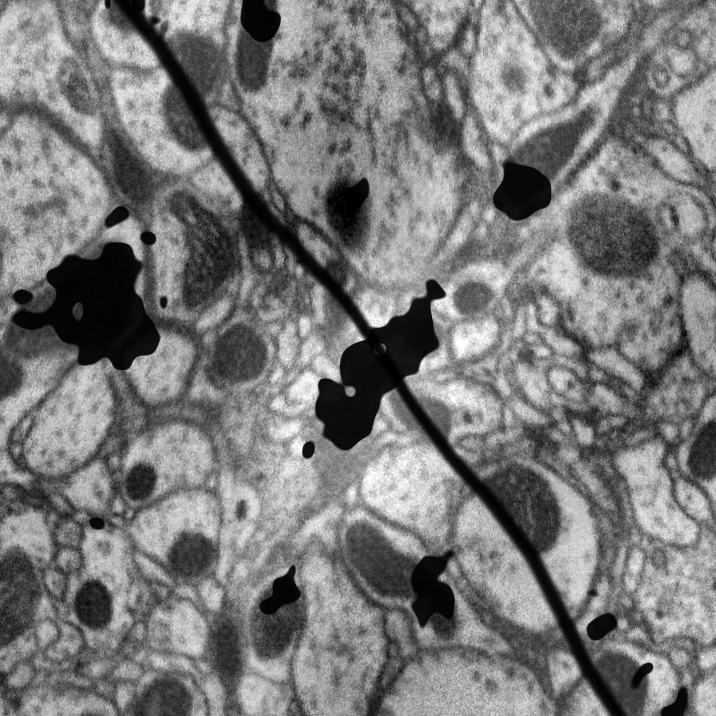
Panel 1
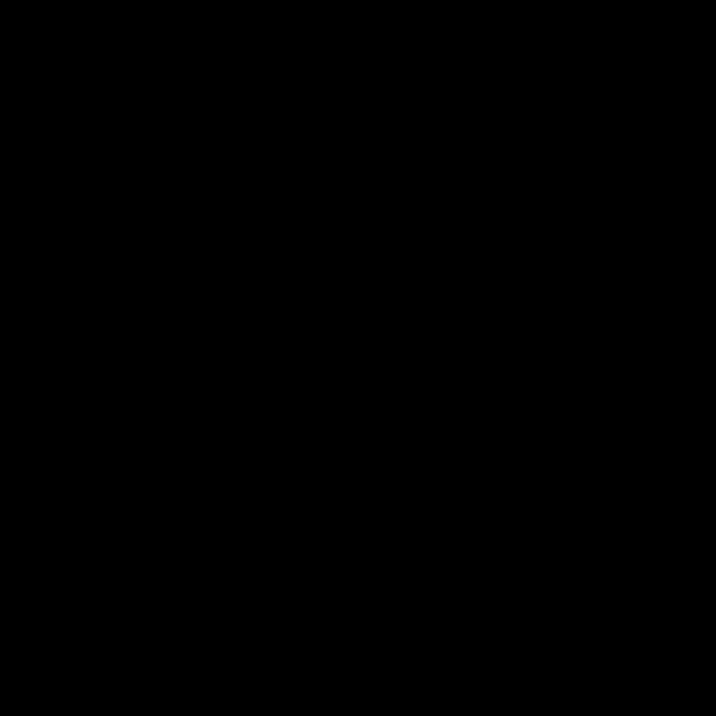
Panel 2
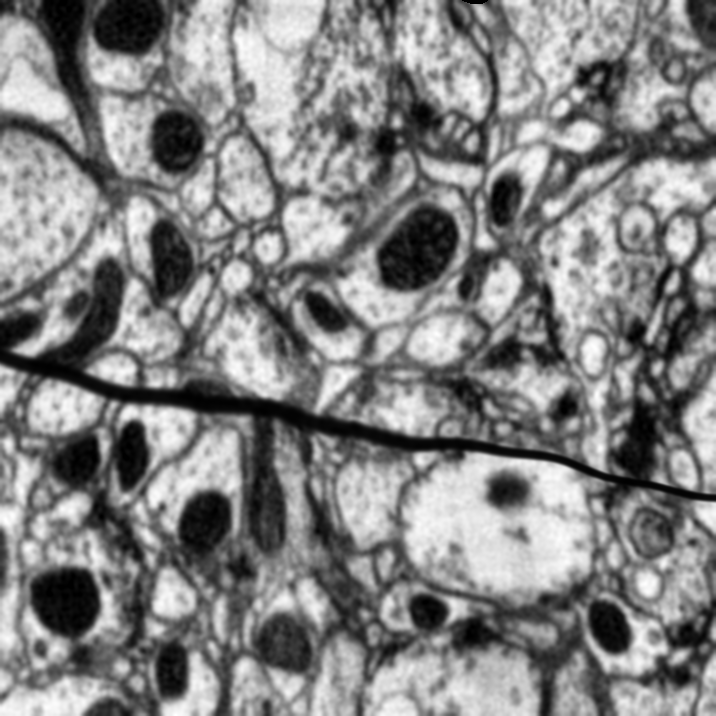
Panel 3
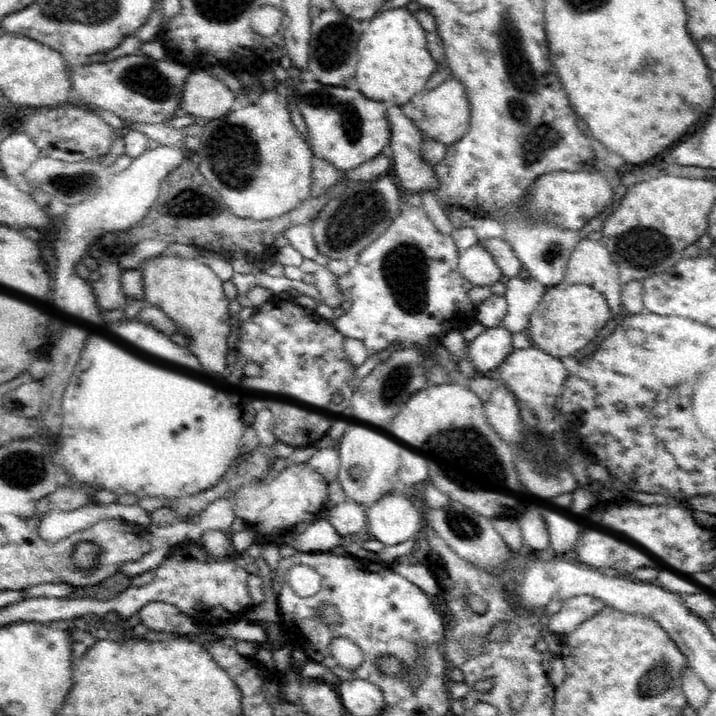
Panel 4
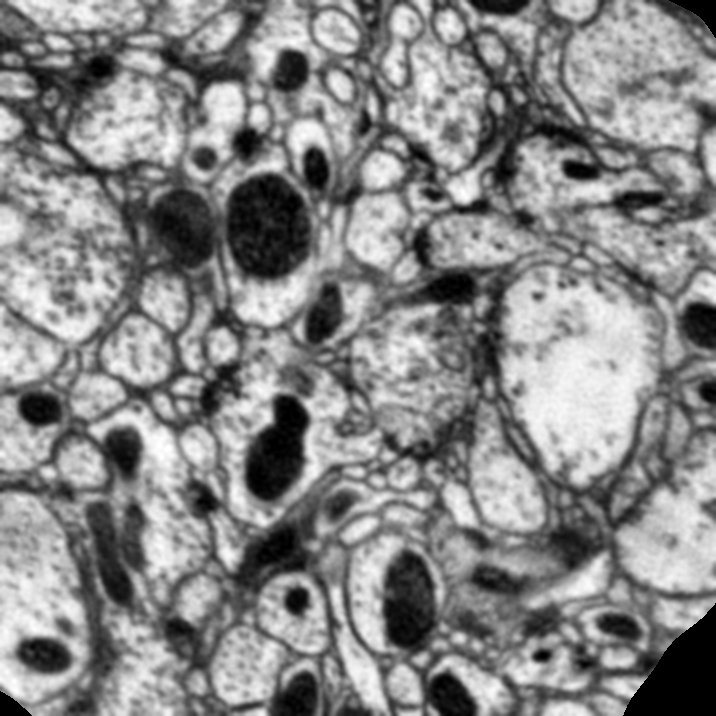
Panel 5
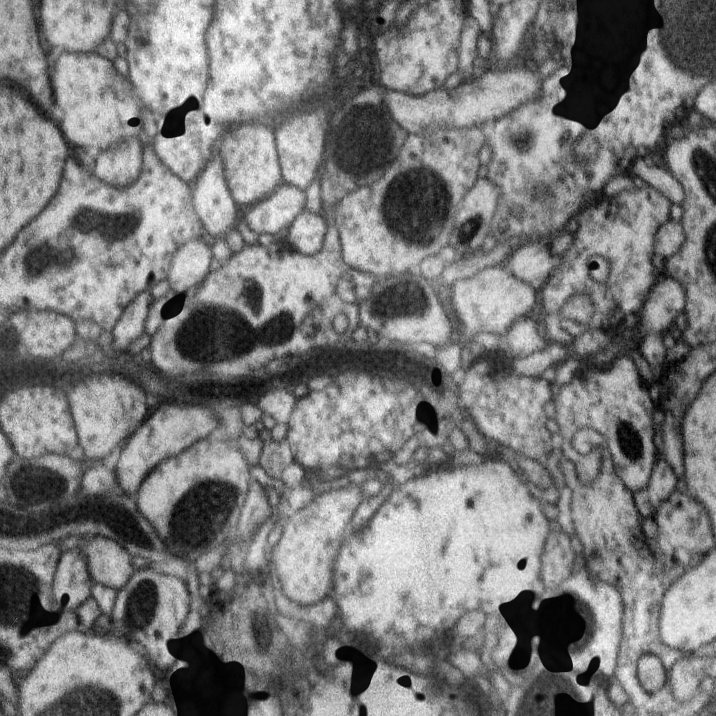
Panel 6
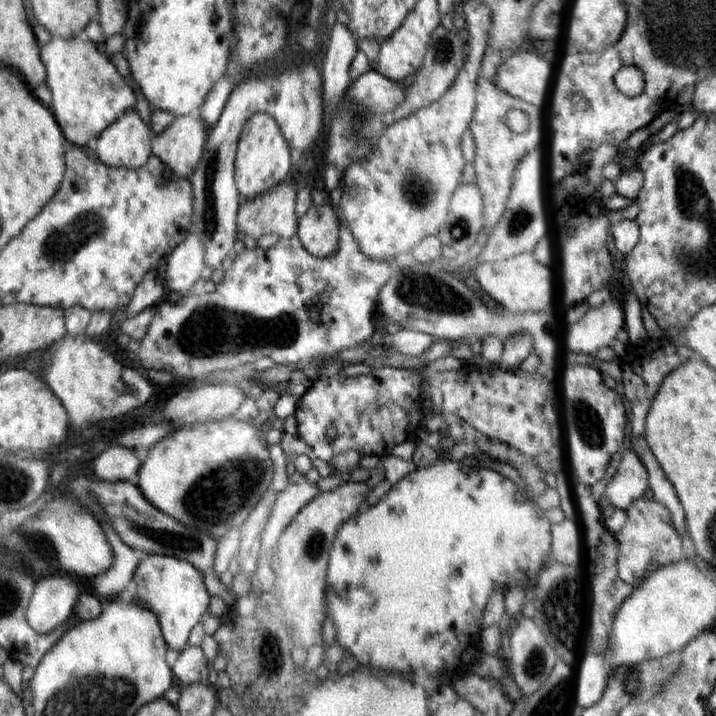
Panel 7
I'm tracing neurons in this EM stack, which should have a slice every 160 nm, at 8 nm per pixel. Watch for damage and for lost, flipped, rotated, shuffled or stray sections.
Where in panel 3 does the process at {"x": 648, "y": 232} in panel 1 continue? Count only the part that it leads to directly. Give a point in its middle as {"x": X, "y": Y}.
{"x": 578, "y": 290}

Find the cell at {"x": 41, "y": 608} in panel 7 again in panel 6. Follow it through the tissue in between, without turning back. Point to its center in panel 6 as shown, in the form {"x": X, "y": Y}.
{"x": 73, "y": 585}

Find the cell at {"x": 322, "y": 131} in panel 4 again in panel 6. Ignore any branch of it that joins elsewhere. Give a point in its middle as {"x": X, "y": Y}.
{"x": 108, "y": 409}

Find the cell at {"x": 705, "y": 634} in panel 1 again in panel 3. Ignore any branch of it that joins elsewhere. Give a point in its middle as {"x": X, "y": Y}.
{"x": 656, "y": 536}

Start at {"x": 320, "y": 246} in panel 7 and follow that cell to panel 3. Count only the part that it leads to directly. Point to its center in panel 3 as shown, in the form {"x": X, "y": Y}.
{"x": 269, "y": 246}

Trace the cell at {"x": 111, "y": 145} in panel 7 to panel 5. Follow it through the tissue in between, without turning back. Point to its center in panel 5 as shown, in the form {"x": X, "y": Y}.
{"x": 82, "y": 465}

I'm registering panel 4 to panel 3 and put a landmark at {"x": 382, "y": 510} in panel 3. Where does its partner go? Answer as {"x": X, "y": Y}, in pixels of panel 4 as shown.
{"x": 178, "y": 333}

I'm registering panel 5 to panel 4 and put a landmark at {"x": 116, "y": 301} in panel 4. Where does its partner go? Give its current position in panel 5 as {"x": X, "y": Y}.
{"x": 575, "y": 486}

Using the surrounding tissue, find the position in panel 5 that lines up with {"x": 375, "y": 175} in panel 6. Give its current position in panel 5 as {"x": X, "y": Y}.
{"x": 212, "y": 243}

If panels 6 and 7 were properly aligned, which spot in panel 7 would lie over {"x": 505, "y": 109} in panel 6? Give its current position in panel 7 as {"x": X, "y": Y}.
{"x": 504, "y": 99}

